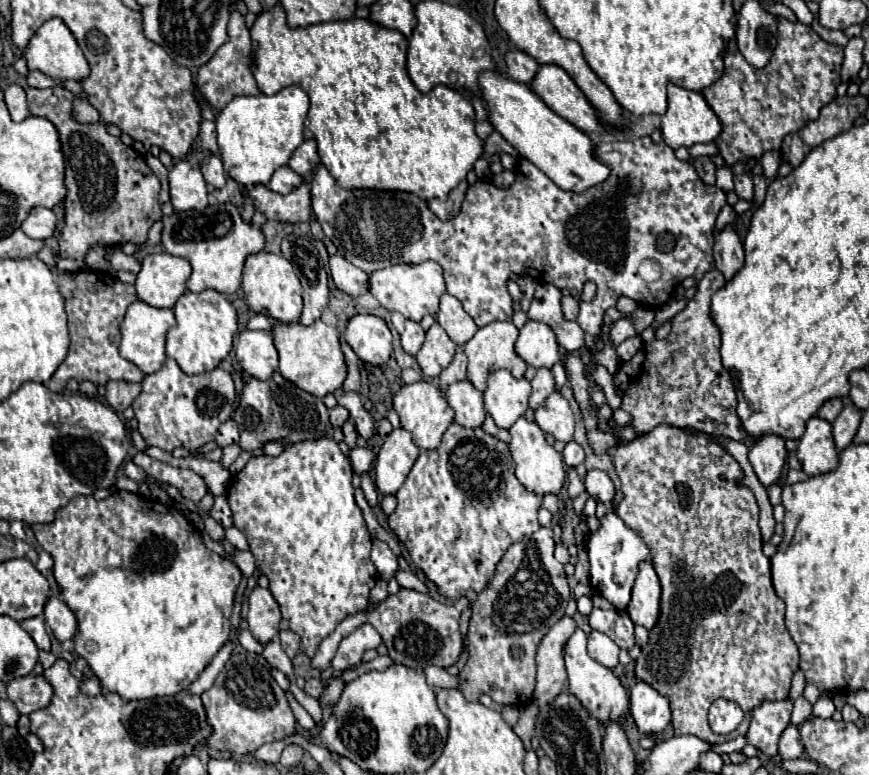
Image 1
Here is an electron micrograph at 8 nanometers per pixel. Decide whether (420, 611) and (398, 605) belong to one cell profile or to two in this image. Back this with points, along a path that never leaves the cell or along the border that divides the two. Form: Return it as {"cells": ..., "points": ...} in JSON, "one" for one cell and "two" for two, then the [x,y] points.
{"cells":"one","points":[[404,612]]}

